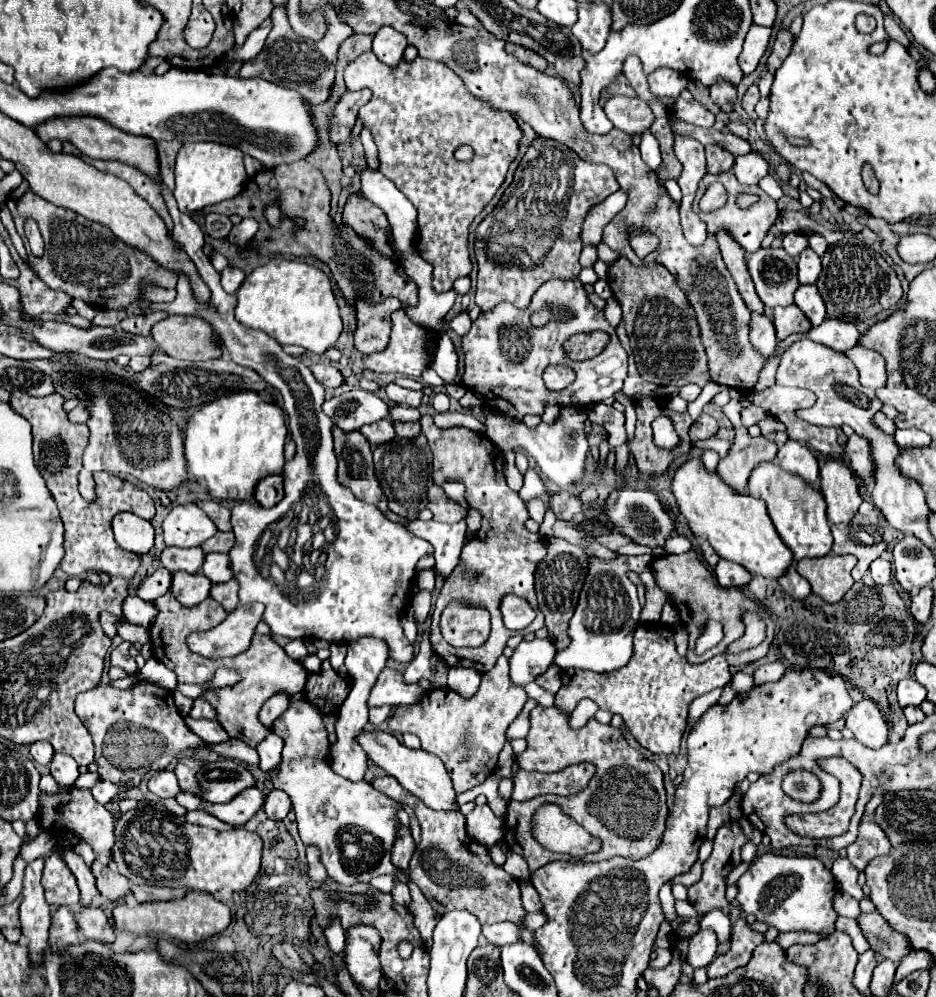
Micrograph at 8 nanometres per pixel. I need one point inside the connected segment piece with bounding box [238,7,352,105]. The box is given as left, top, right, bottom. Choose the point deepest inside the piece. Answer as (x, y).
(286, 58)

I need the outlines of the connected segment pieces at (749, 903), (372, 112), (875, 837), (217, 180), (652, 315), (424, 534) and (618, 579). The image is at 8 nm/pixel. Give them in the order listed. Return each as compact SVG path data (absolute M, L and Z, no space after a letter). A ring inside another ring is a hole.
M774 851L754 857L748 871L738 879L736 901L744 915L754 915L778 931L808 931L822 939L830 937L836 927L838 913L834 911L834 895L838 893L830 869L816 857L786 857Z
M372 51L362 53L344 71L346 87L370 87L372 99L360 109L362 127L374 137L380 155L380 173L388 177L418 209L418 239L416 251L434 267L432 285L436 291L450 291L458 277L466 277L472 271L468 255L468 227L472 219L490 203L498 187L504 183L510 163L518 155L518 143L522 129L518 121L504 111L494 111L488 105L480 105L464 87L456 73L444 63L414 59L412 63L402 61L396 69L388 69L376 59ZM458 145L470 145L474 159L470 163L452 161L452 153ZM472 169L470 179L462 185L462 177Z
M864 819L860 823L860 833L858 839L846 847L848 851L848 861L858 869L864 871L866 865L876 859L876 857L884 857L888 855L892 849L888 837L884 837L884 831L872 821L872 819Z
M222 143L182 145L176 157L176 167L174 167L174 177L176 177L174 197L178 201L180 211L194 213L208 205L216 205L226 199L236 197L236 193L244 189L246 181L246 170L242 157L244 153L238 147L230 147Z
M618 257L618 261L614 261L608 269L608 283L622 305L640 377L660 387L684 387L694 377L694 383L704 387L710 377L706 351L700 341L700 327L686 293L676 283L676 277L662 263L644 263L638 267L626 257Z
M415 519L403 523L403 526L417 537L432 543L434 559L436 559L434 567L442 575L450 575L452 569L458 565L458 557L460 557L462 543L468 529L466 519L453 524L439 523L433 519L428 521Z
M620 555L614 561L600 561L596 557L590 557L592 565L588 569L578 607L568 627L570 645L554 659L562 669L574 667L604 673L620 669L628 663L628 657L632 655L632 633L640 623L640 603L636 595L636 585L628 579L628 571L648 567L650 559L650 555Z

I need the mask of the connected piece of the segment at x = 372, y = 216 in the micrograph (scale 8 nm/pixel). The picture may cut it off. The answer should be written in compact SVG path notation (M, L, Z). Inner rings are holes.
M362 193L348 195L342 221L346 225L350 225L356 233L362 233L362 237L376 241L376 247L380 249L380 253L384 253L388 257L392 253L396 253L396 257L400 257L400 253L396 251L396 247L392 243L392 235L388 233L388 221L384 217L384 211L380 211L376 205L372 205L372 201L364 199Z

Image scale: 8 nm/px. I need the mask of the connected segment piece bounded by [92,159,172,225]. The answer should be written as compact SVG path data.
M92 159L92 165L94 165L96 169L100 169L100 171L104 171L104 173L112 173L112 175L116 175L116 177L128 181L128 185L130 185L142 199L146 199L146 201L150 203L150 207L164 219L164 223L166 223L166 225L172 225L172 219L170 219L168 209L166 209L166 205L164 205L164 199L162 199L162 195L160 195L160 187L158 187L152 179L144 177L138 169L134 169L134 167L130 167L130 165L122 165L122 163L118 163L118 161L94 161L94 159Z

